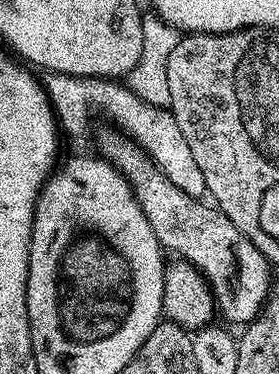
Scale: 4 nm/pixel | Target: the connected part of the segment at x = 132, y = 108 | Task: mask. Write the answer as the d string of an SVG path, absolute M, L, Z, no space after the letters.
M58 72L46 73L43 78L41 85L47 93L58 127L64 133L66 131L75 136L83 133L87 128L89 110L100 110L116 123L114 125L124 135L145 151L166 180L171 181L186 197L200 199L206 195L203 172L195 162L195 156L191 153L187 140L183 138L170 109L141 99L118 81L63 75Z

